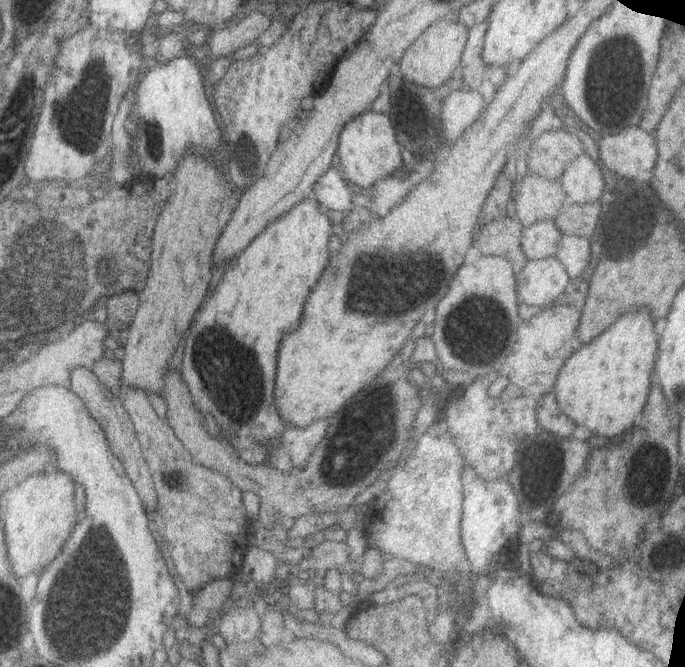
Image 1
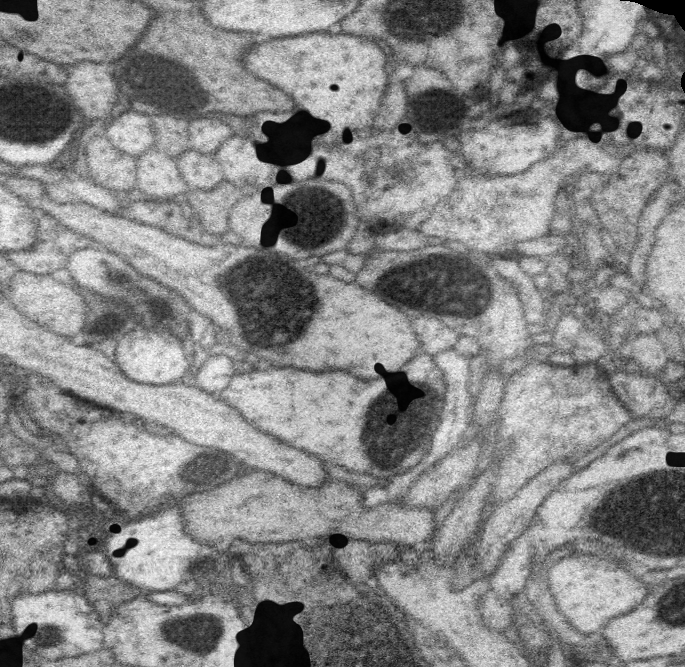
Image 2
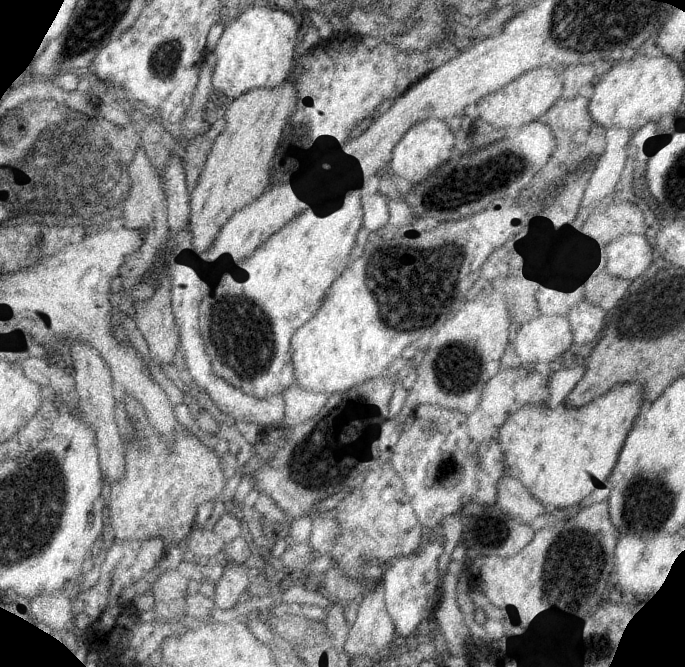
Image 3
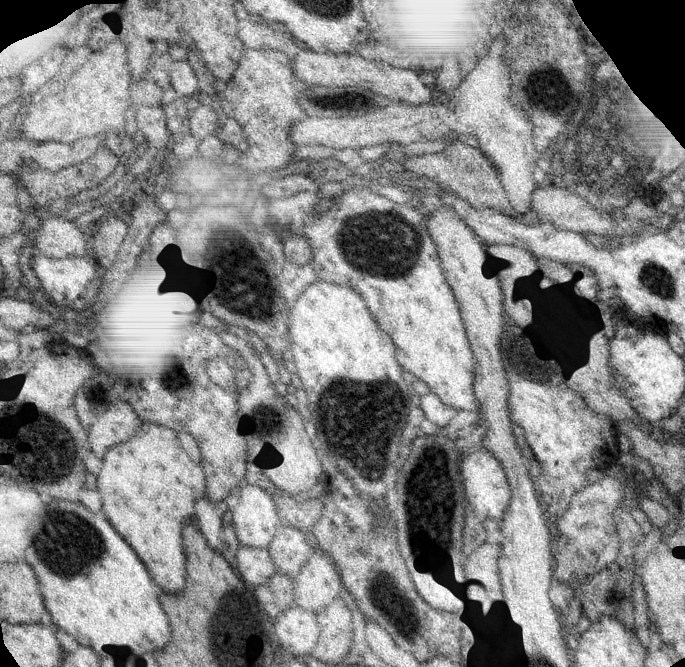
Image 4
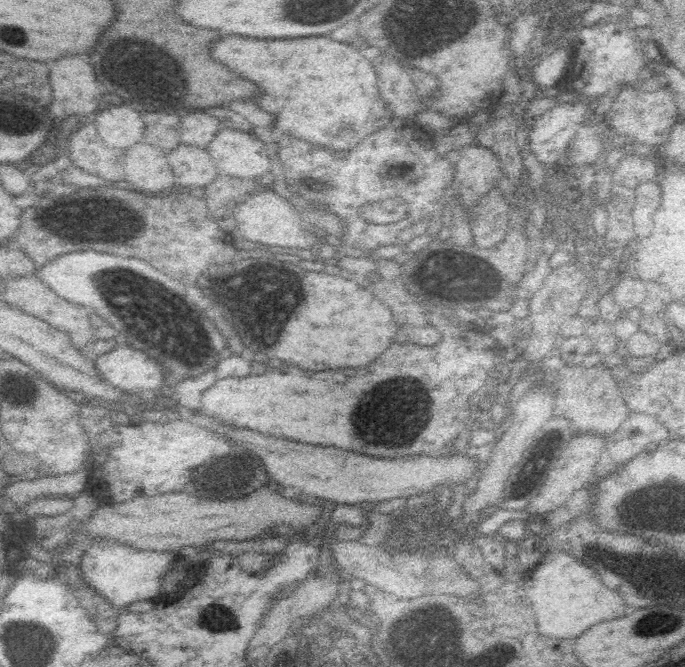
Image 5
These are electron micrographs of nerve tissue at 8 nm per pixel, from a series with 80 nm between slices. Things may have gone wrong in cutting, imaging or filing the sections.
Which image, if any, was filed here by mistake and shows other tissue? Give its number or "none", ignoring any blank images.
none

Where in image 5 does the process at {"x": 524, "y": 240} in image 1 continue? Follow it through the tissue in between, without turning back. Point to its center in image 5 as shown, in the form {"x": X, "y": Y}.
{"x": 194, "y": 167}

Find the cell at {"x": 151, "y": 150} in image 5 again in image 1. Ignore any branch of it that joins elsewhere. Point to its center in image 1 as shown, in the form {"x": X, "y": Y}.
{"x": 539, "y": 198}

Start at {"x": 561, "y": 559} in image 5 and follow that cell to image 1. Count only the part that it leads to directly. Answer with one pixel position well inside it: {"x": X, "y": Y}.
{"x": 39, "y": 515}

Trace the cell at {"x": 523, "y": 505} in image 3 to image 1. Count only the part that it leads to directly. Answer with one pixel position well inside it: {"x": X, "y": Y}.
{"x": 549, "y": 419}

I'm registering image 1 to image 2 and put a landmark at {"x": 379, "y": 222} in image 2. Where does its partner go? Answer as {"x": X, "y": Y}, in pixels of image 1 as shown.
{"x": 453, "y": 392}

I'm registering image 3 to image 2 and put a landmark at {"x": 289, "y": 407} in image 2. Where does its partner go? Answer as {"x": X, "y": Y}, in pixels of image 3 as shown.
{"x": 308, "y": 249}

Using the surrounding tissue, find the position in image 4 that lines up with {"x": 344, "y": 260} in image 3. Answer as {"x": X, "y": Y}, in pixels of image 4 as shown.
{"x": 409, "y": 365}

